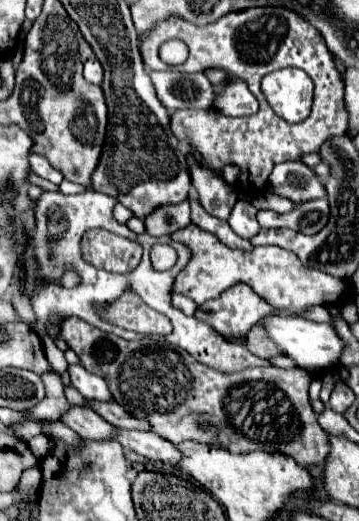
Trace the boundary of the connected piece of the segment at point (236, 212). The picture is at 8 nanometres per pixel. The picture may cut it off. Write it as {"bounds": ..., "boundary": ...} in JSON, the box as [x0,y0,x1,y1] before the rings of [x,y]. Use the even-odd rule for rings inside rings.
{"bounds":[229,198,261,240],"boundary":[[[239,198],[239,202],[233,206],[233,210],[229,214],[229,224],[241,238],[247,240],[253,234],[257,234],[257,230],[261,228],[255,220],[255,214],[257,214],[257,208],[251,202]]]}

